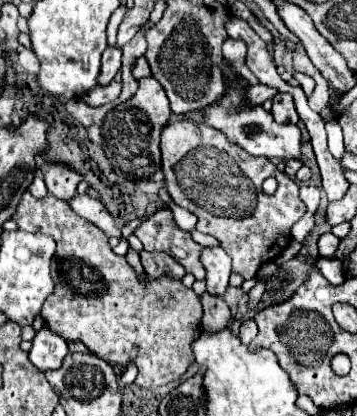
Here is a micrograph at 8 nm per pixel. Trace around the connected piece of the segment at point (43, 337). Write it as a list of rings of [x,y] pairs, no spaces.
[[[44,325],[32,339],[32,349],[28,355],[34,367],[38,367],[40,371],[48,371],[48,369],[58,369],[66,353],[68,353],[66,341],[54,331],[50,331],[48,325]]]

